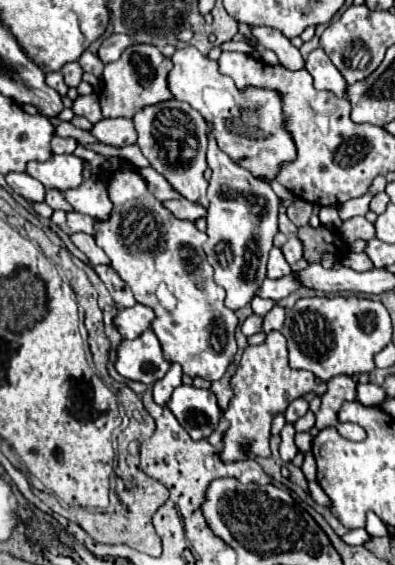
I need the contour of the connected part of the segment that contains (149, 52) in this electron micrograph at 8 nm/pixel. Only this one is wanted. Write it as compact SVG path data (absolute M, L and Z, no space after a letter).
M131 45L127 47L121 57L113 63L105 65L103 71L103 89L99 93L99 103L103 109L103 117L127 117L133 119L133 115L149 105L157 105L161 101L173 99L173 93L167 87L167 75L171 71L173 63L163 57L163 53L155 45Z

